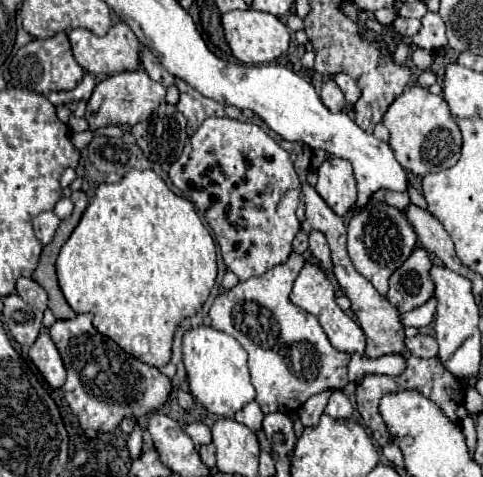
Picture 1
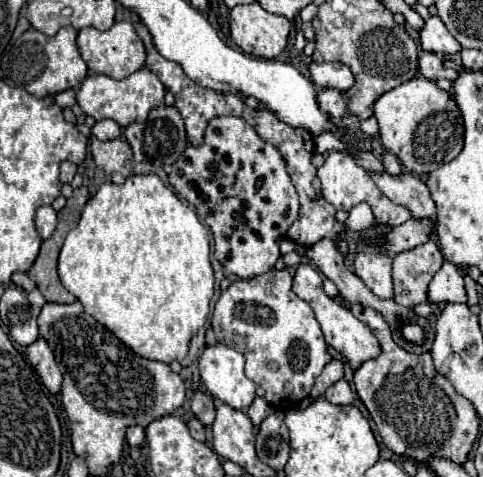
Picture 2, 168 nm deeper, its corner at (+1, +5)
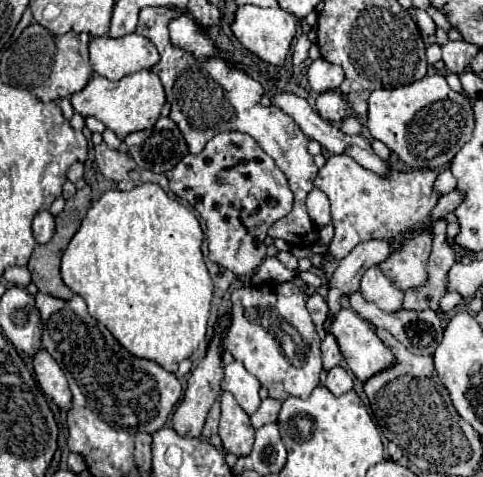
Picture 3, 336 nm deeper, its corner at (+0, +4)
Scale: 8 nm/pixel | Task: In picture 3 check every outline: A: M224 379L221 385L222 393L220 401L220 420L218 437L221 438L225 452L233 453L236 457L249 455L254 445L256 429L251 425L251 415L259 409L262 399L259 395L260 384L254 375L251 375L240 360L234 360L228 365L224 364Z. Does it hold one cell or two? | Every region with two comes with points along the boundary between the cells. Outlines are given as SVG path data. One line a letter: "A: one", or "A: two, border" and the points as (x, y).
A: two, border (222, 390), (227, 390), (249, 416)

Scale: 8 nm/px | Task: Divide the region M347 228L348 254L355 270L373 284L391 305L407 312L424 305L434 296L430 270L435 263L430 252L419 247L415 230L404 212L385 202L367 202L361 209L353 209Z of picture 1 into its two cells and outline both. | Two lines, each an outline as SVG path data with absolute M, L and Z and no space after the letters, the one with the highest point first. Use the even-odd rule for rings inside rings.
M367 202L361 209L353 209L347 228L348 254L355 270L373 284L381 296L387 296L391 274L401 267L418 244L415 230L404 212L385 202Z
M417 245L405 263L391 274L387 301L402 312L424 305L434 296L435 284L430 276L434 263L430 252Z

